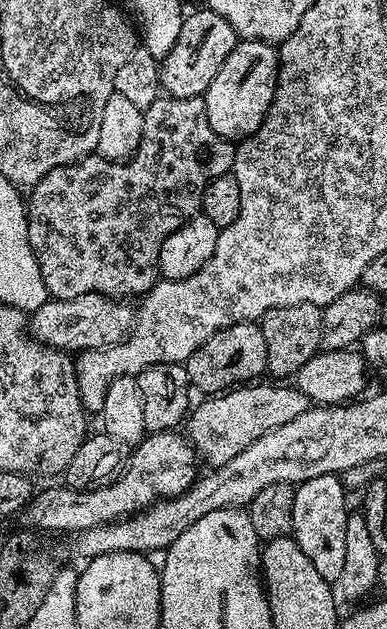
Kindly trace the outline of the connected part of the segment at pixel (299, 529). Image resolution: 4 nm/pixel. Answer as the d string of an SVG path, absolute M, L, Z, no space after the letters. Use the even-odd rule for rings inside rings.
M329 473L316 479L301 482L294 490L292 503L292 536L295 543L308 555L316 572L324 579L336 583L344 571L345 536L344 527L348 516L346 509L346 489L341 476Z

